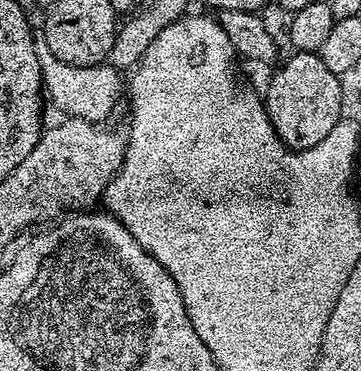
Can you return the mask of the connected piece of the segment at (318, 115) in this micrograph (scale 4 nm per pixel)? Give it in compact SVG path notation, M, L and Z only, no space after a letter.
M294 51L293 56L285 60L285 65L269 80L269 89L263 92L263 103L275 134L287 147L295 152L302 152L311 146L319 146L331 129L343 119L343 95L341 92L341 77L335 75L327 66L323 66L320 55L316 52Z

